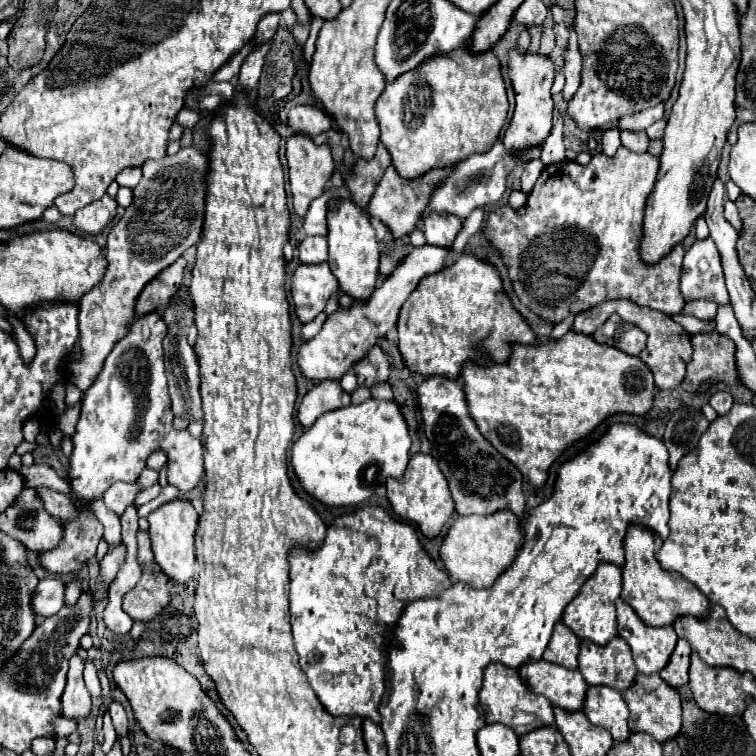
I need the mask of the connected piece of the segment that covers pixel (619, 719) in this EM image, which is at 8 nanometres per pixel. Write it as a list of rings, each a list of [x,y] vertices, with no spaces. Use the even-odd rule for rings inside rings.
[[[588,687],[584,713],[592,725],[608,729],[614,741],[626,741],[630,737],[628,707],[624,697],[612,691],[612,687]]]

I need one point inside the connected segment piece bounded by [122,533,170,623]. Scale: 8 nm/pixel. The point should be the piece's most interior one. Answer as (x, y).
(150, 597)

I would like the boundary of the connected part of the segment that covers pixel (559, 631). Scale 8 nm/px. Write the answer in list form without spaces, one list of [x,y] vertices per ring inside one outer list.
[[[558,621],[554,625],[552,639],[548,643],[548,649],[544,651],[544,661],[562,665],[566,669],[576,669],[578,667],[578,651],[580,651],[580,639],[572,635],[568,627]]]

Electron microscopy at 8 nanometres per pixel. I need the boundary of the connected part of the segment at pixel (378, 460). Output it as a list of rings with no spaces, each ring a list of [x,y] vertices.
[[[368,399],[362,405],[340,407],[316,419],[290,451],[290,467],[302,489],[326,507],[350,507],[368,501],[388,477],[400,477],[408,465],[410,435],[394,401]]]

